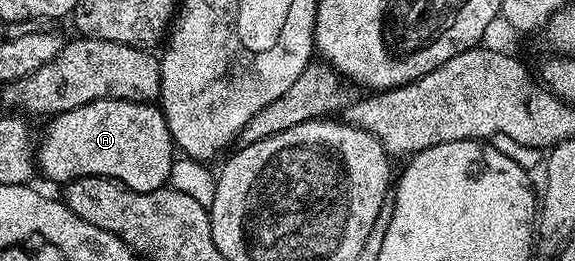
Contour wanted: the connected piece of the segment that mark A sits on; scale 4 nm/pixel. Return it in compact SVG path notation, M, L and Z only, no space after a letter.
M99 99L83 107L75 107L66 113L58 113L39 137L35 149L35 165L45 177L68 183L80 177L109 177L119 181L131 191L155 191L168 186L171 167L175 160L173 136L167 127L167 119L156 104L144 101L120 101Z

